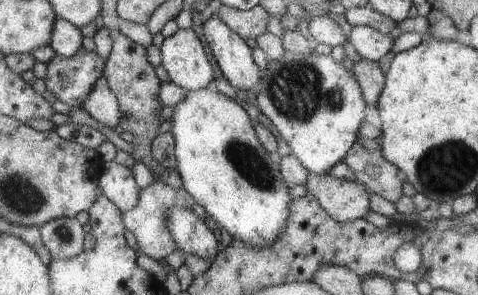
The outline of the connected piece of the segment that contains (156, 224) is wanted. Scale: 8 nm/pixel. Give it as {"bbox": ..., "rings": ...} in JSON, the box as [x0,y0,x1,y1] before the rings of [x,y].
{"bbox":[120,180,195,262],"rings":[[[157,180],[145,188],[140,188],[138,196],[137,206],[120,214],[123,226],[125,230],[133,233],[137,253],[142,252],[148,258],[161,262],[168,254],[178,249],[165,226],[165,212],[175,206],[191,208],[195,204],[195,200],[183,187],[174,189]]]}

